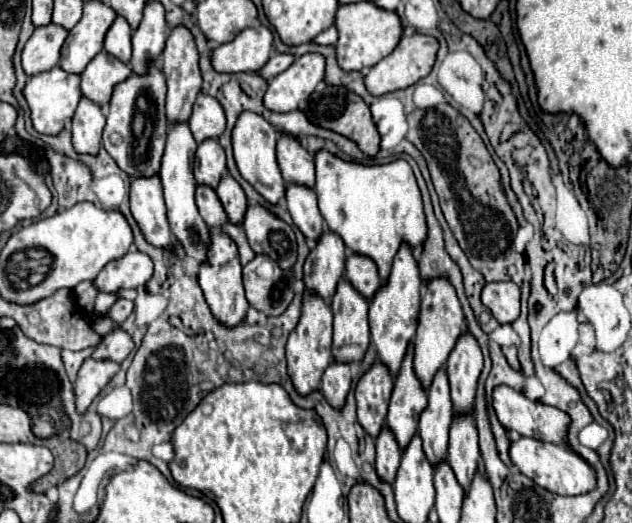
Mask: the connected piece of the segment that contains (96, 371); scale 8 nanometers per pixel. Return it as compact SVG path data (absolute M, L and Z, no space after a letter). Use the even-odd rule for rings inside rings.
M91 357L83 361L77 373L77 379L73 383L75 397L77 397L75 405L79 415L87 411L91 401L109 385L109 381L117 371L119 371L119 365L113 361L93 361Z

